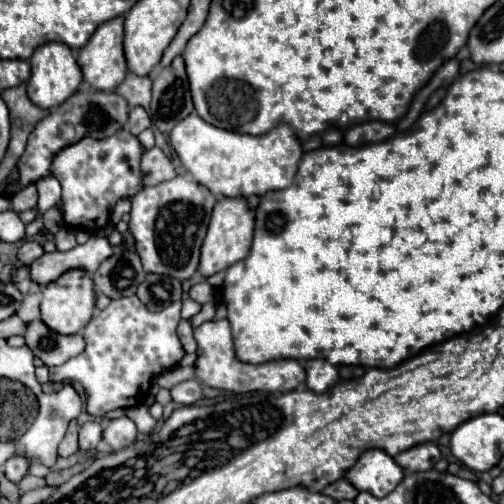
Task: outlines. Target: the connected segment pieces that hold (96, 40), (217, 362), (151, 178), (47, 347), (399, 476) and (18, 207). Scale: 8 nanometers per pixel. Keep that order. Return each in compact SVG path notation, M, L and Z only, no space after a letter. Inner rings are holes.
M123 16L103 22L89 42L77 52L83 80L97 90L117 88L125 74L127 62L123 54Z
M203 322L199 328L193 330L197 340L197 360L195 360L195 378L209 388L231 390L237 394L245 392L291 392L305 382L305 370L297 360L273 360L259 366L243 364L235 358L233 338L229 332L229 322Z
M153 146L151 150L147 150L141 158L141 172L143 172L143 182L147 186L171 180L177 176L171 160L163 154L161 148Z
M33 320L27 324L25 342L31 352L45 362L45 366L61 366L63 362L85 350L85 340L81 334L55 334L41 320Z
M367 450L359 460L345 472L345 478L359 488L359 492L369 492L377 498L387 496L403 480L403 470L395 464L391 456L383 450Z
M29 184L25 188L21 188L19 192L15 192L11 196L11 208L21 214L29 208L35 208L37 206L37 190L35 190L35 184Z

